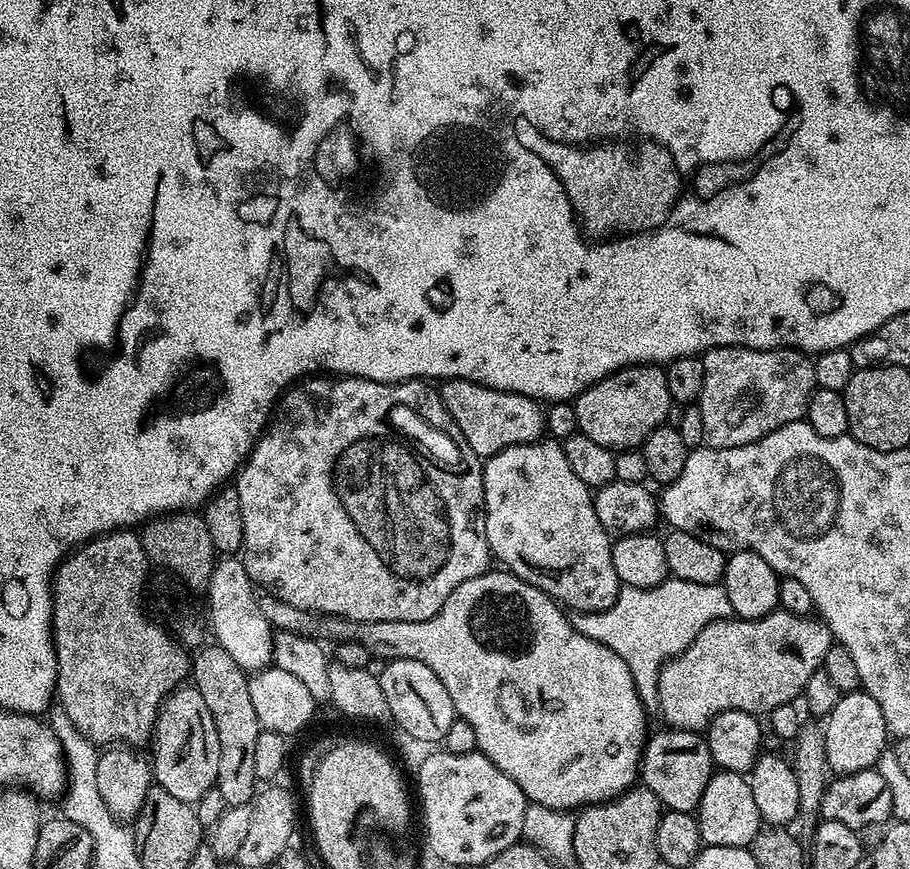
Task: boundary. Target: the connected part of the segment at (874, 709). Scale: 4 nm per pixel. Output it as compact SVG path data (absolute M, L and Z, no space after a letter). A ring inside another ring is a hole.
M863 690L843 693L838 706L834 706L822 727L826 738L826 762L830 762L836 776L849 776L858 770L876 768L890 744L886 718L882 718L882 706L878 706L878 702L874 702L874 698Z

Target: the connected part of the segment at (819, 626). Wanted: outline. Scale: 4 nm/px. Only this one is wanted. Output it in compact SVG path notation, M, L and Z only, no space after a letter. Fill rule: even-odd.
M783 610L771 612L757 620L729 618L710 622L684 652L673 656L662 666L658 678L659 715L664 715L663 723L667 727L703 733L719 712L773 712L778 706L793 703L803 693L806 682L810 682L810 674L823 669L826 650L830 650L833 642L833 634L823 620L796 616Z

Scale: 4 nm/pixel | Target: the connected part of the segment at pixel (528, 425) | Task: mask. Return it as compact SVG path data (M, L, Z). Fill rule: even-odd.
M445 380L438 389L446 410L465 435L469 448L479 458L493 456L510 446L533 444L545 435L545 409L528 396L494 390L469 380Z

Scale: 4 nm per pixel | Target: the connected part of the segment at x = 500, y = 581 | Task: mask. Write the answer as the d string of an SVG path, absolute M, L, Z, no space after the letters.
M489 570L483 572L478 578L470 578L442 602L442 610L434 614L434 618L426 618L422 622L394 622L393 620L346 620L344 617L329 616L321 618L317 613L309 612L308 609L291 606L282 599L264 594L258 599L260 612L275 631L303 634L307 636L328 636L335 643L361 644L369 654L369 657L380 659L380 662L389 660L417 660L422 666L430 666L434 674L438 674L438 682L446 686L446 694L450 694L450 702L454 702L454 710L457 717L465 720L474 730L476 747L502 774L514 778L522 790L522 794L531 803L550 806L551 808L562 808L565 810L579 810L588 807L590 804L607 804L608 801L616 799L622 793L637 783L640 771L640 760L644 757L644 746L650 735L646 709L638 690L634 686L634 678L630 674L630 666L622 662L614 650L610 650L602 642L594 638L586 638L577 630L571 622L569 613L561 605L557 604L551 596L547 596L542 590L522 582L522 578L513 576L507 570Z

